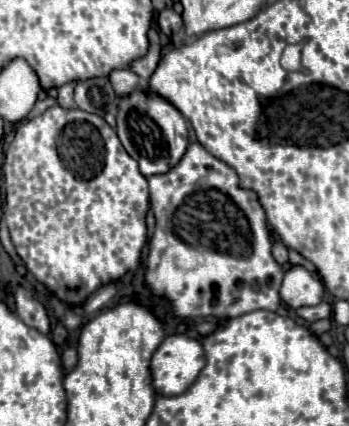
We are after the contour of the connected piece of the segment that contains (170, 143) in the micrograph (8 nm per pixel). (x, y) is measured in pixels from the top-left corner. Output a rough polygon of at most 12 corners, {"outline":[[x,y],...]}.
{"outline":[[139,88],[121,100],[117,134],[145,178],[189,146],[181,112]]}

